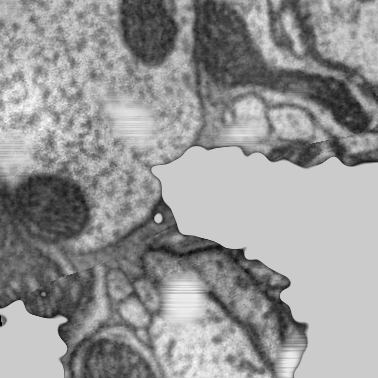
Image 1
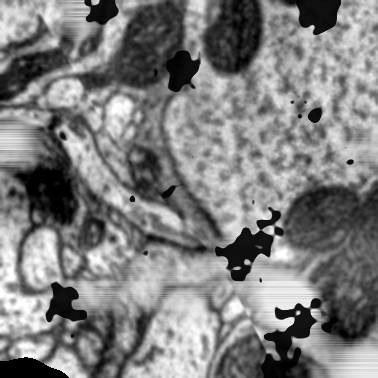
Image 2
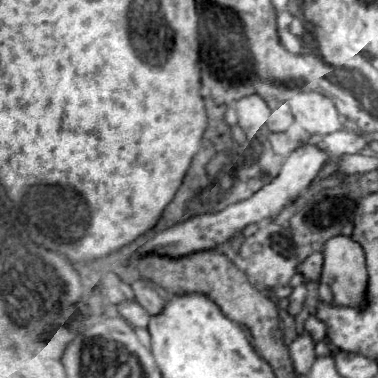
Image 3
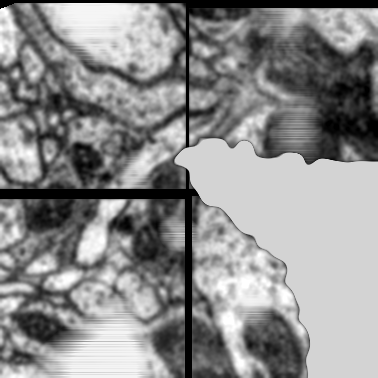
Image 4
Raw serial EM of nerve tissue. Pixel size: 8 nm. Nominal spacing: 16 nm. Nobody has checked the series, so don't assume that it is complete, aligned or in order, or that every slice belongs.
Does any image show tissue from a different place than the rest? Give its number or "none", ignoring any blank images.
none

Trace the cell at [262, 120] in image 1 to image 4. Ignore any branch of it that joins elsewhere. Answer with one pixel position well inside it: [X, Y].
[141, 299]

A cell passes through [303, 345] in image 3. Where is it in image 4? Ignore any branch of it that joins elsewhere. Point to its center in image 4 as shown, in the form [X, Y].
[31, 62]

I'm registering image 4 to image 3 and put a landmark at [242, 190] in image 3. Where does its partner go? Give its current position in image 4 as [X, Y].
[140, 204]

